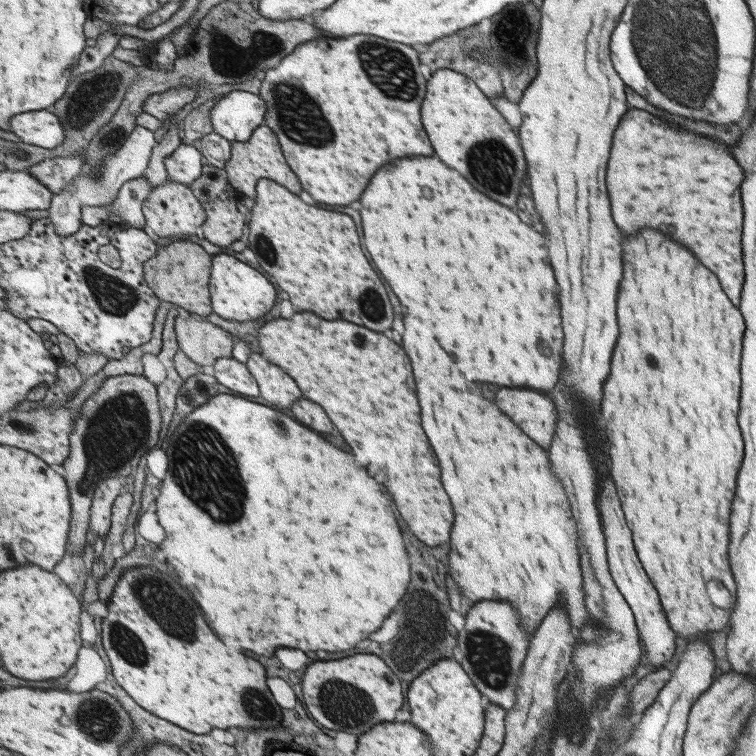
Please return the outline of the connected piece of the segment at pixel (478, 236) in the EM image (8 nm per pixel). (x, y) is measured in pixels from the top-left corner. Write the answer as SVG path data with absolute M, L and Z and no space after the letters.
M437 156L403 158L403 160L395 160L391 164L383 164L383 168L379 168L379 172L375 172L375 180L371 180L371 188L367 188L367 192L363 192L363 200L357 200L357 204L359 204L357 212L361 214L361 228L363 228L363 248L367 248L367 256L371 256L371 264L375 264L375 268L379 268L379 276L383 276L383 280L387 280L387 286L393 290L393 294L397 296L401 306L407 308L407 314L413 314L415 318L419 318L427 326L431 326L431 330L435 332L435 340L439 340L439 344L443 344L443 348L451 350L455 360L459 360L459 366L463 366L463 370L467 374L471 374L471 380L491 382L491 384L507 386L507 388L531 388L541 392L548 392L553 388L562 364L563 332L559 326L561 320L559 320L559 306L555 300L557 286L553 280L553 272L549 268L543 240L533 228L529 228L527 224L517 220L517 216L509 208L505 208L505 206L489 200L481 192L473 190L465 182L465 178L461 178L457 172L453 172L443 162L439 162Z

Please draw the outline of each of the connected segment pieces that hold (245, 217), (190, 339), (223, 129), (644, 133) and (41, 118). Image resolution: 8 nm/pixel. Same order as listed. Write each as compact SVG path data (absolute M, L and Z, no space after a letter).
M204 165L203 175L197 178L190 186L194 195L202 201L208 214L204 228L204 236L207 240L219 247L230 248L235 240L244 239L248 233L252 210L249 210L243 203L245 194L239 191L230 183L227 171L213 165Z
M193 314L188 318L177 317L175 328L181 350L207 370L219 359L233 356L237 338L205 318Z
M234 89L221 97L217 104L213 106L210 118L214 130L221 133L223 137L231 142L247 142L257 128L266 124L267 103L260 94L251 94L251 92Z
M633 107L627 112L627 120L623 120L623 128L615 132L615 152L611 152L611 160L607 162L607 188L611 188L611 202L615 204L615 224L625 234L637 230L639 226L651 224L651 228L663 228L675 240L683 240L683 244L691 244L691 252L723 280L723 288L727 288L727 296L739 304L741 287L744 281L743 264L741 264L741 204L739 204L739 180L743 180L743 170L729 156L727 146L723 142L697 136L689 130L671 128L653 114Z
M54 109L23 112L10 121L10 130L19 135L27 146L52 149L66 139L66 128Z

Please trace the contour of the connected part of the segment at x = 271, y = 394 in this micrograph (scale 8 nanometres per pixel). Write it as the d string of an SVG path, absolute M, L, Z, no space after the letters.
M250 353L246 362L251 374L259 382L261 397L279 408L291 408L303 392L295 384L295 380L283 372L279 366L267 360L261 353Z

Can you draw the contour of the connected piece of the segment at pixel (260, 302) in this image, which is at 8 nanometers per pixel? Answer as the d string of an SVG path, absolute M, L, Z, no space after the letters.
M225 253L213 255L213 269L211 269L211 300L214 312L225 319L235 321L259 322L266 319L275 308L277 302L277 290L275 286L263 276L259 270L238 260L235 255Z

